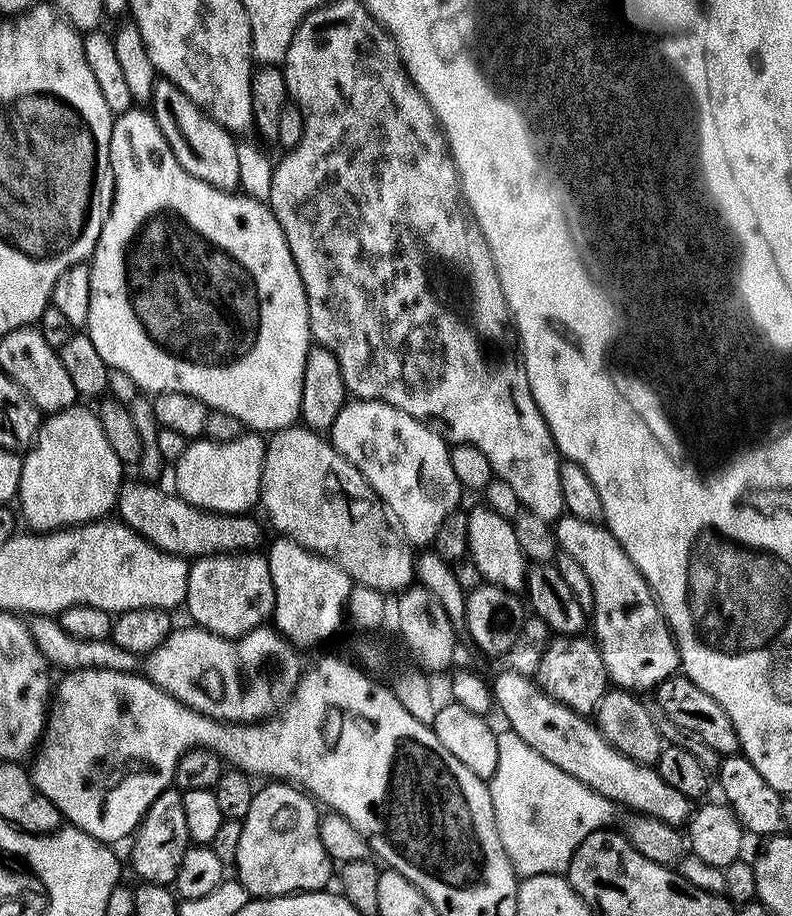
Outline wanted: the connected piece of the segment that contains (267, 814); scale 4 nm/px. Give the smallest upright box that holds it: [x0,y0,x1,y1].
[234,782,334,897]

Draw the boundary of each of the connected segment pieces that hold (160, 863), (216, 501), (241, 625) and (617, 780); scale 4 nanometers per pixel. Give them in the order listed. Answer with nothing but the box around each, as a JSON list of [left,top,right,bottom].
[[131,786,190,885],[174,434,265,513],[186,551,274,640],[490,670,694,826]]

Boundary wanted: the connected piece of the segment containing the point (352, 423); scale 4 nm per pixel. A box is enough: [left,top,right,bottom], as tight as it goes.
[330,398,462,545]

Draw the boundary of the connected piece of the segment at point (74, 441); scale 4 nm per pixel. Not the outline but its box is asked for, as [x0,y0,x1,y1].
[18,407,122,534]

